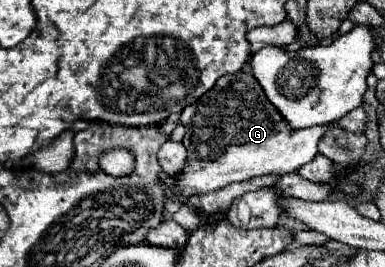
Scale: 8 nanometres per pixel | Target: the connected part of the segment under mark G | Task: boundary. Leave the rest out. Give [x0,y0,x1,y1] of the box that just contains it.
[173,71,329,197]

